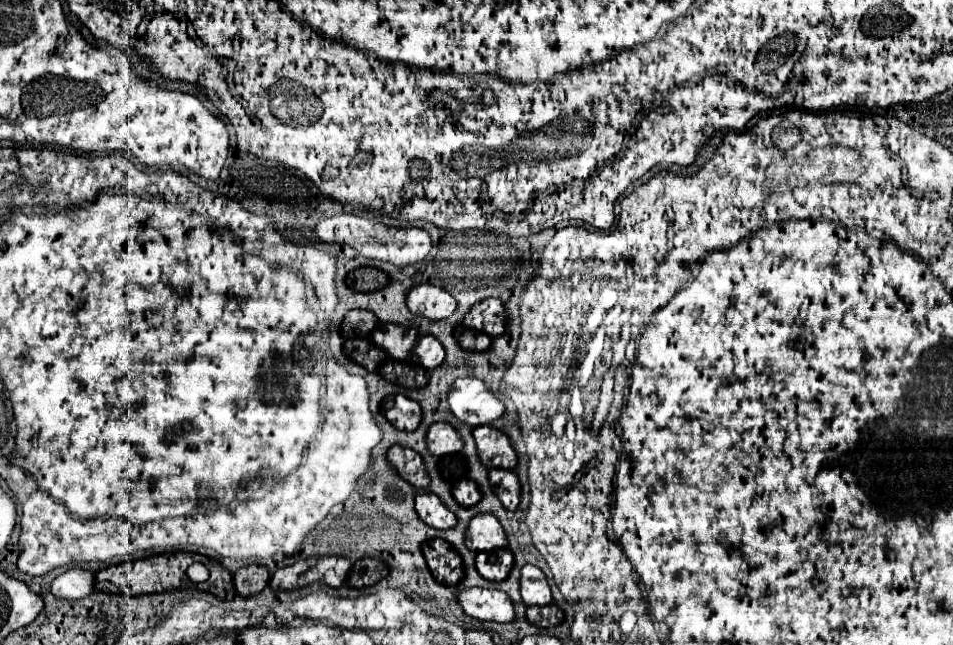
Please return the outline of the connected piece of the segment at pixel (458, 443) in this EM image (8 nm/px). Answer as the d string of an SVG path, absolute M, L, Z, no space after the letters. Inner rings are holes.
M433 423L425 435L427 447L433 455L449 455L463 447L463 441L449 423Z

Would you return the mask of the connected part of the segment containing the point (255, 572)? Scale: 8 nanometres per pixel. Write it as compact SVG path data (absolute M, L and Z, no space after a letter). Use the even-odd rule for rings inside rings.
M249 565L243 569L237 569L233 573L233 585L237 595L241 597L251 597L263 591L263 587L269 581L269 571L259 565Z

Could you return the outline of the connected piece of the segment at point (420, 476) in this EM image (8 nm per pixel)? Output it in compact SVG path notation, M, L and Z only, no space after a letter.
M393 445L387 451L387 463L393 467L393 471L397 475L401 475L405 481L409 481L413 487L417 487L419 491L427 489L429 485L429 477L425 473L423 461L417 453L413 453L411 449L405 449L401 445Z

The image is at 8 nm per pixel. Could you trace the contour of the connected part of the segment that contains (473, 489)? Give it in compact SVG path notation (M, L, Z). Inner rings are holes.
M463 479L457 485L453 485L451 495L455 497L457 503L461 503L463 507L471 507L481 499L481 493L477 489L477 485L471 479Z

